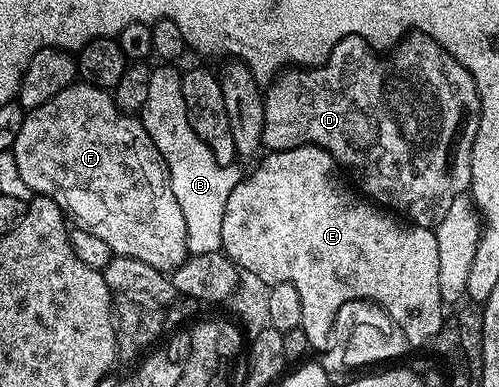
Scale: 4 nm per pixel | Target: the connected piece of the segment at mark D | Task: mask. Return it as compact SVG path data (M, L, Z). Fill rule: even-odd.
M410 33L386 55L375 53L374 48L370 47L364 39L352 35L349 39L339 41L339 45L335 45L335 49L330 53L329 60L322 63L321 66L282 71L276 79L272 80L271 86L264 92L264 96L265 120L263 121L261 141L266 152L286 151L306 145L321 147L348 174L350 171L357 178L358 184L356 183L356 186L372 202L404 217L408 222L416 223L419 227L435 228L437 223L443 220L443 215L450 208L451 201L469 191L469 182L471 181L471 157L469 154L473 148L477 126L481 120L481 99L477 95L477 86L469 70L459 61L455 61L455 57L451 53L447 53L445 47L440 47L430 35Z

